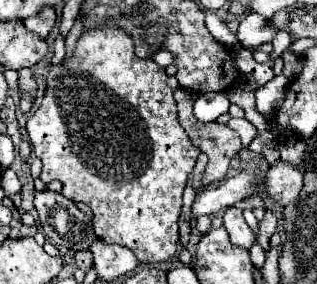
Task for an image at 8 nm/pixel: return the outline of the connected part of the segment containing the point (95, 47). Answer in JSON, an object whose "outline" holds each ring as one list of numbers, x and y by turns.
{"outline":[[157,18,145,32,143,32,143,40,149,44,149,54,145,58,137,58,135,54,135,44,133,44,133,38,123,30,119,28,115,22,107,20,103,26,99,28,91,28,91,30,83,30,83,34,79,36,77,44,75,44,75,50,73,50,73,56,71,58,63,58,61,64,53,66,53,64,39,64,37,72,45,76,45,96,41,100,41,106,35,110,35,114,27,120,27,132,29,132,29,138,31,138,31,146,33,146,33,152,37,158,41,158,43,162,43,172,41,172,41,180,43,182,51,182,51,180,61,180,63,182,63,194,69,198,69,200,79,200,83,204,87,204,91,208,91,212,95,214,95,234,99,238,103,238,105,242,109,244,119,244,119,246,125,246,129,248,137,258,139,262,143,264,153,264,153,262,165,262,169,260,175,250,177,250,177,240,179,240,179,228,177,228,177,218,179,218,179,212,181,212,181,194,183,194,183,188,185,188,185,180,187,180,187,174,193,170,195,166,195,160,197,160,197,154,199,154,199,148,195,148,187,136,187,132,183,130,183,126,179,124,177,120,177,106,175,106,175,100,173,100,173,92,179,88,179,82,175,76,167,76,165,74,165,68,161,68,159,64,153,62,153,54,157,50,161,50,163,46,163,38,167,36,167,30,169,30,169,22,165,18]]}

